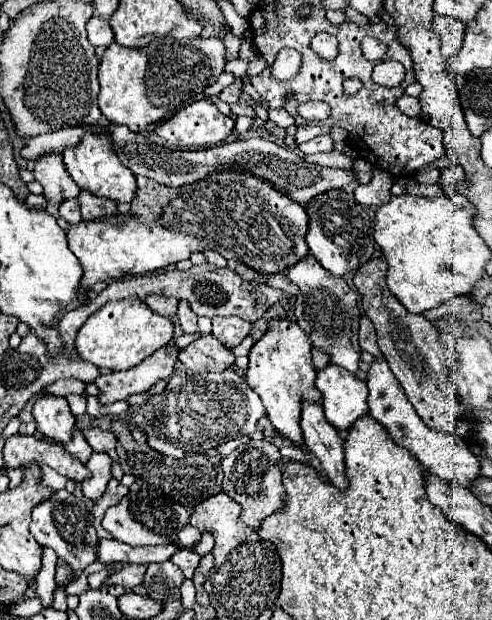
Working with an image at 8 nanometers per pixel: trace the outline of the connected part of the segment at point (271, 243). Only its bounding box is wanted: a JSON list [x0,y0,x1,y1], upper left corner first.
[68,172,308,302]

